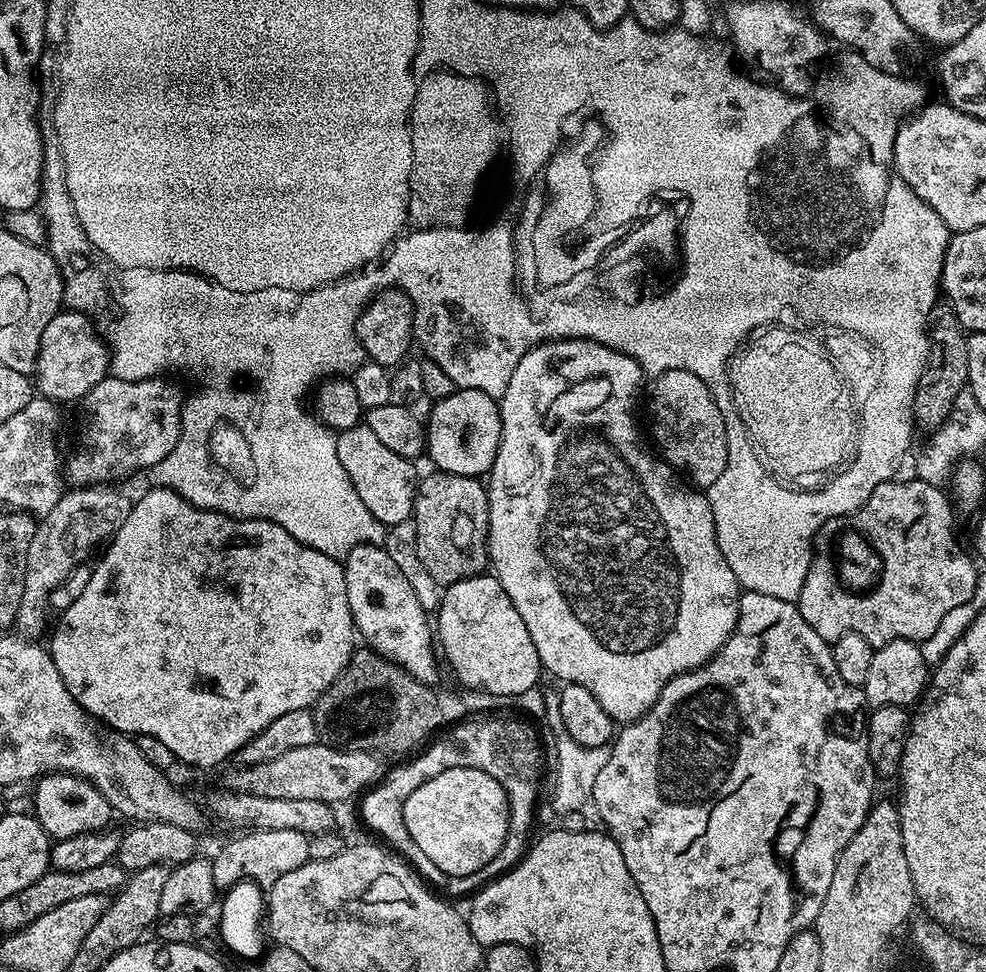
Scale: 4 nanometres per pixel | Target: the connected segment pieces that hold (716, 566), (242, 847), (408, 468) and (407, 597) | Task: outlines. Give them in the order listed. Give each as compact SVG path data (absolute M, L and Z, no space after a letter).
M553 340L537 344L525 354L522 362L518 362L518 366L514 366L510 386L506 386L506 394L499 397L504 433L492 470L486 476L490 568L502 590L506 590L510 602L514 602L514 610L518 610L522 622L526 622L526 630L530 630L530 638L534 638L534 650L538 650L543 671L553 672L564 684L586 686L614 722L640 719L652 709L662 690L676 675L693 672L707 664L736 629L742 595L738 578L734 578L734 570L726 566L726 558L722 558L722 550L716 541L716 527L707 495L692 486L683 488L676 481L678 476L673 468L663 459L652 457L639 444L636 399L639 396L641 399L644 380L646 384L646 373L634 358L593 340Z
M255 830L245 831L237 840L232 840L212 860L214 882L217 889L227 890L240 881L252 881L261 886L270 886L282 878L282 874L290 874L290 870L298 870L298 866L308 863L308 837L298 830Z
M366 422L336 435L338 460L342 463L358 496L382 526L391 526L409 519L415 511L418 475L411 459L387 449Z
M379 543L359 544L350 550L348 556L343 557L344 577L346 578L346 594L350 602L350 614L352 615L353 625L358 633L359 639L369 649L378 655L389 660L390 663L397 664L402 670L409 672L418 682L432 686L440 676L440 668L436 665L438 660L438 648L434 643L434 628L430 623L429 613L425 612L422 602L418 602L414 590L410 590L410 582L394 566L394 561L390 554Z

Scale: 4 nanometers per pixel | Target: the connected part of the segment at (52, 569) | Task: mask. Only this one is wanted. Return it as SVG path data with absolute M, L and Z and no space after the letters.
M111 483L76 486L68 491L61 495L54 510L47 512L37 523L26 554L22 602L14 625L15 631L25 638L40 638L48 624L48 599L52 591L71 578L72 571L87 558L92 544L103 545L111 541L122 522L126 522L134 503L133 497L128 497L120 486Z

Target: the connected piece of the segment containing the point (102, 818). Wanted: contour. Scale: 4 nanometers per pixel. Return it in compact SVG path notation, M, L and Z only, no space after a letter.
M50 772L39 777L34 787L36 787L35 818L44 827L44 833L53 841L74 838L74 834L99 832L113 823L114 813L106 798L81 776L72 776L69 772Z

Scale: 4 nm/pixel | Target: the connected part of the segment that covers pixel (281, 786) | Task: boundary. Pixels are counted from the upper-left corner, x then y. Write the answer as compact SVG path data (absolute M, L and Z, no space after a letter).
M315 743L298 746L298 750L286 750L270 762L237 767L232 776L231 791L245 792L262 798L310 798L310 802L322 802L337 806L351 796L359 797L373 787L385 775L385 761L375 751L353 751L347 748L331 748Z

